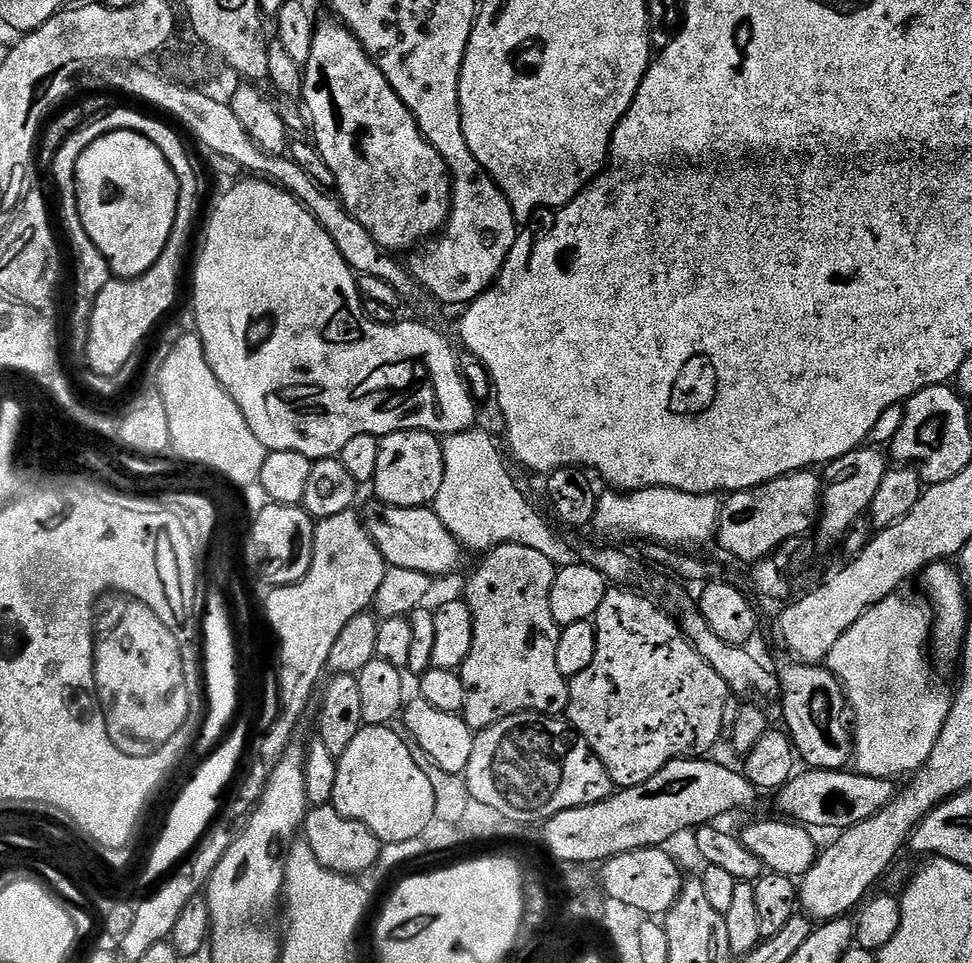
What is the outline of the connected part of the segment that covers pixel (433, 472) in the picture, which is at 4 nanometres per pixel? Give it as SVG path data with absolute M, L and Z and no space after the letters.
M391 432L380 440L378 470L374 481L375 499L399 508L423 508L431 505L443 478L441 437L430 432Z

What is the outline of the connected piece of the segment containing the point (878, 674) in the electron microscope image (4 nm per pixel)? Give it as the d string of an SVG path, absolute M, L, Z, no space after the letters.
M903 595L888 596L878 606L874 606L871 611L862 614L862 618L858 618L858 622L854 622L854 626L850 626L848 635L838 638L838 642L834 642L834 650L830 650L826 667L836 676L837 682L840 684L847 700L847 707L854 713L856 711L856 726L854 722L854 768L855 771L873 776L874 778L882 778L883 780L892 780L900 776L903 772L914 774L921 768L930 758L930 754L934 750L934 742L938 742L938 734L942 734L942 726L946 726L946 718L952 709L953 693L939 692L938 689L932 688L932 668L928 665L928 656L930 660L930 635L931 635L931 617L930 612L923 603L915 604L912 600L903 600Z

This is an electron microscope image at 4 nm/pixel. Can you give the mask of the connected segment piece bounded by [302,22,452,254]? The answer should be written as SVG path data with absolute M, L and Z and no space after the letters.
M317 23L310 58L302 66L302 101L312 119L314 143L334 174L334 188L344 209L370 230L370 238L374 238L378 246L401 254L415 244L420 246L431 241L448 223L448 209L452 206L448 163L422 134L412 111L398 98L375 59L364 51L356 36L343 24L331 23Z

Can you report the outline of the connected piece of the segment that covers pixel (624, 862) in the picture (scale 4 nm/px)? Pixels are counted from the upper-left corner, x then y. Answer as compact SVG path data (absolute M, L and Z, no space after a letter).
M663 847L643 848L633 852L623 852L603 861L598 875L602 891L609 901L618 901L640 910L648 918L663 917L680 897L685 877L680 876L680 868L670 853Z

